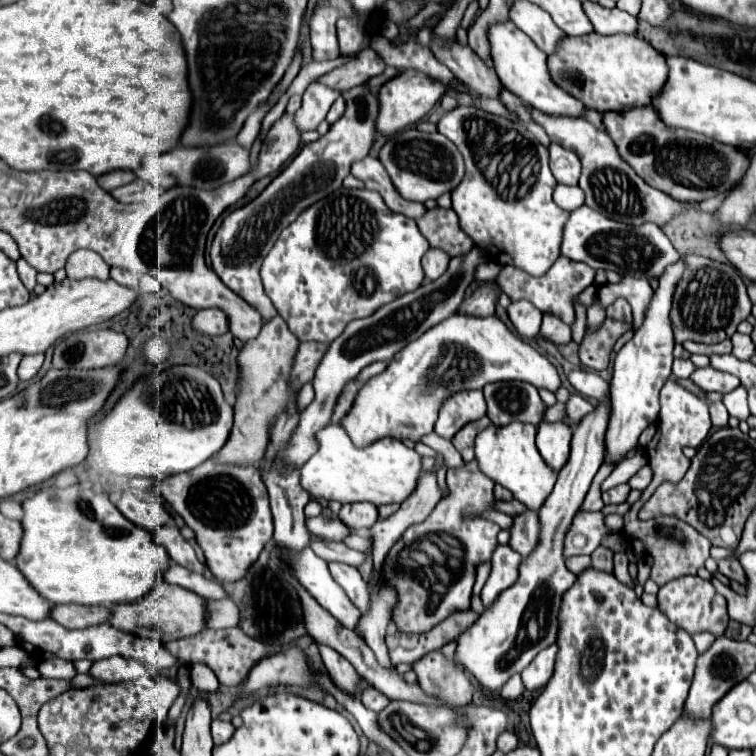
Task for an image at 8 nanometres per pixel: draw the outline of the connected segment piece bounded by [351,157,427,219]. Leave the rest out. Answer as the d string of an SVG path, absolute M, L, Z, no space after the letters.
M367 157L367 159L359 161L359 163L353 163L351 175L355 175L357 179L361 179L361 181L365 183L365 189L377 191L377 193L383 197L385 205L387 205L391 211L401 213L401 215L407 215L409 219L419 219L419 217L425 215L427 209L425 209L423 203L407 201L407 199L403 199L403 197L397 193L397 189L395 189L395 185L393 185L391 177L387 175L387 171L385 171L385 167L381 165L379 159Z

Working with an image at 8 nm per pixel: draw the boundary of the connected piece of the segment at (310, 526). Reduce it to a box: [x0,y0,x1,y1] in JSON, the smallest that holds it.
[307,509,351,541]

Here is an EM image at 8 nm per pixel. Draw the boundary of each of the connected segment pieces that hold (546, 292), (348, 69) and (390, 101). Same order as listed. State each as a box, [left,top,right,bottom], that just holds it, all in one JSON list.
[[497,257,595,325],[317,47,385,93],[375,71,445,135]]

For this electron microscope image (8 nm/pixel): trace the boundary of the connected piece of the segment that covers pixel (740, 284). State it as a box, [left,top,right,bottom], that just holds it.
[671,255,751,343]

